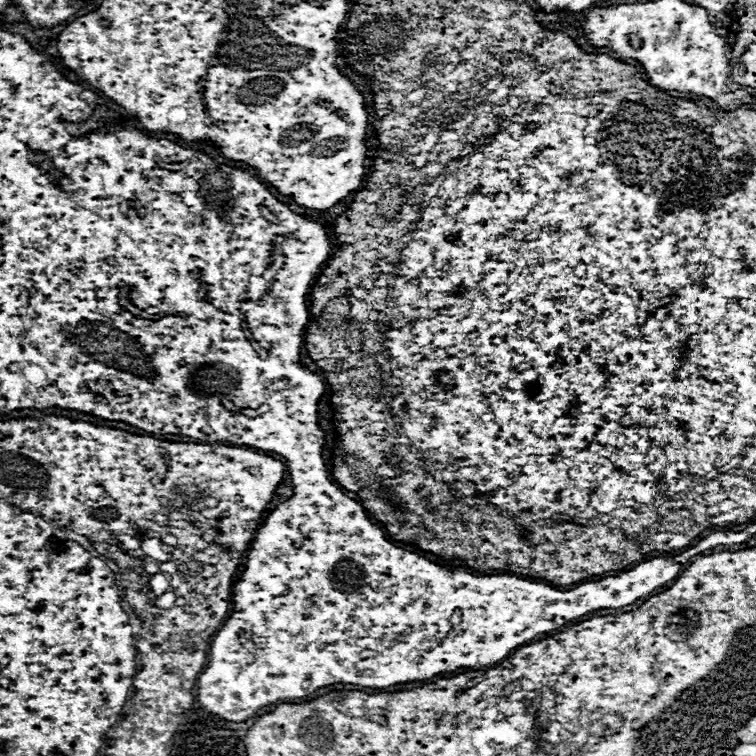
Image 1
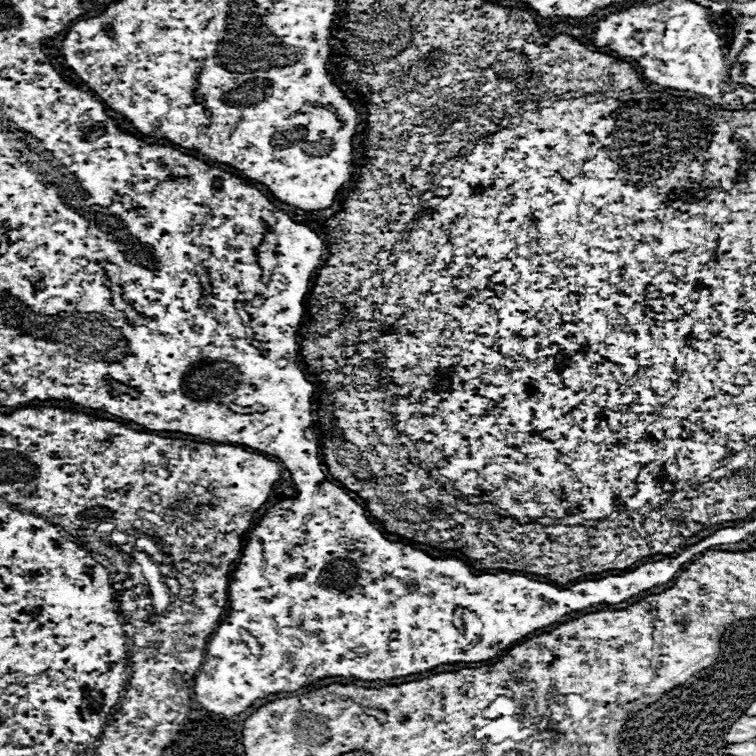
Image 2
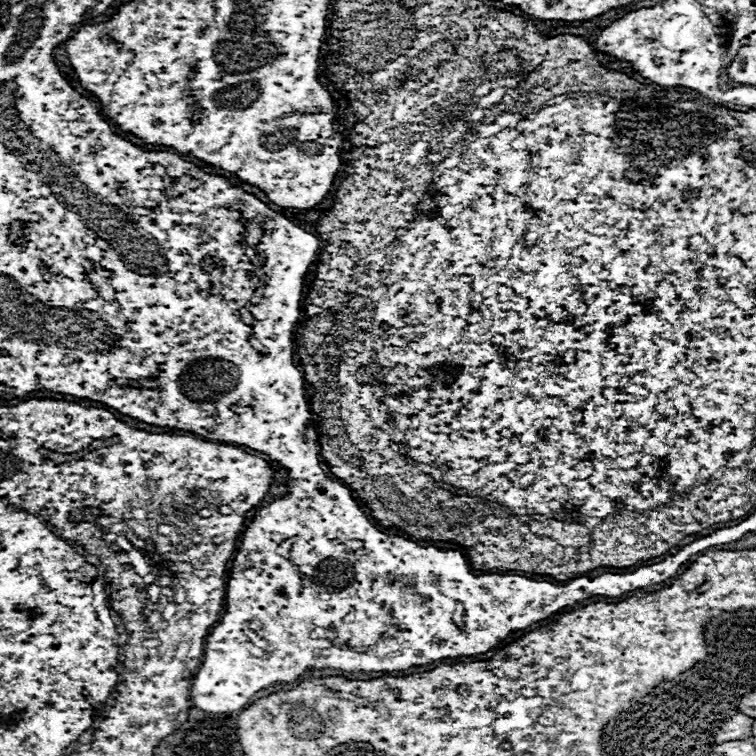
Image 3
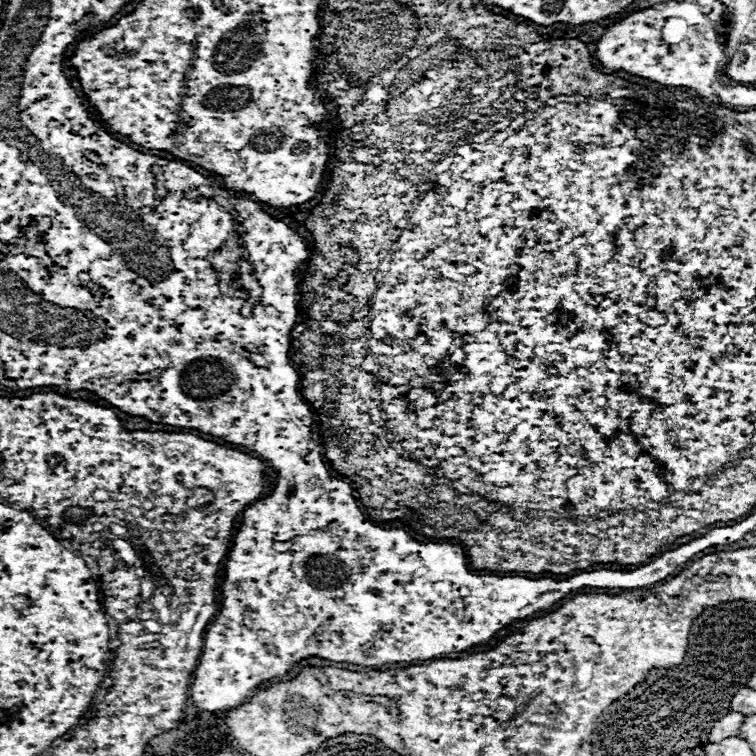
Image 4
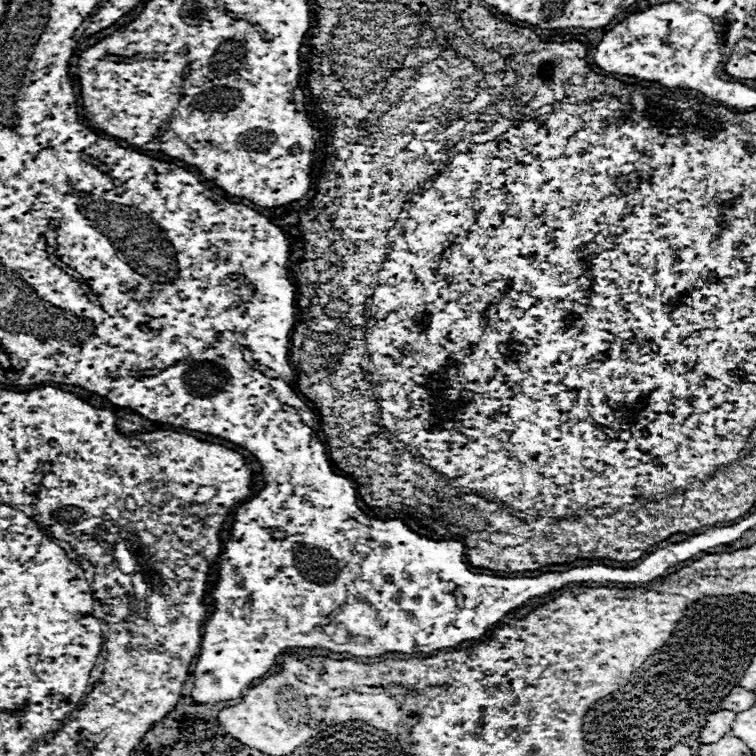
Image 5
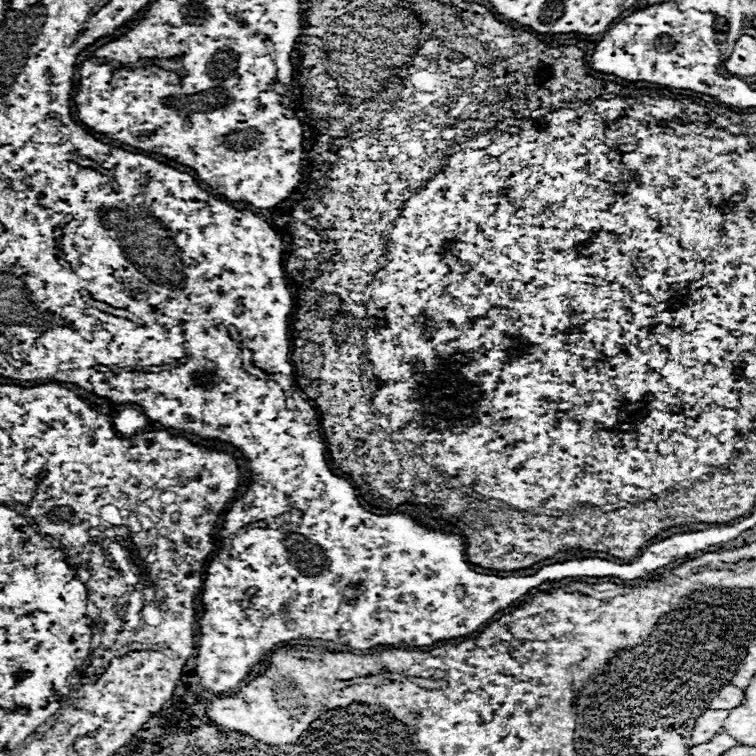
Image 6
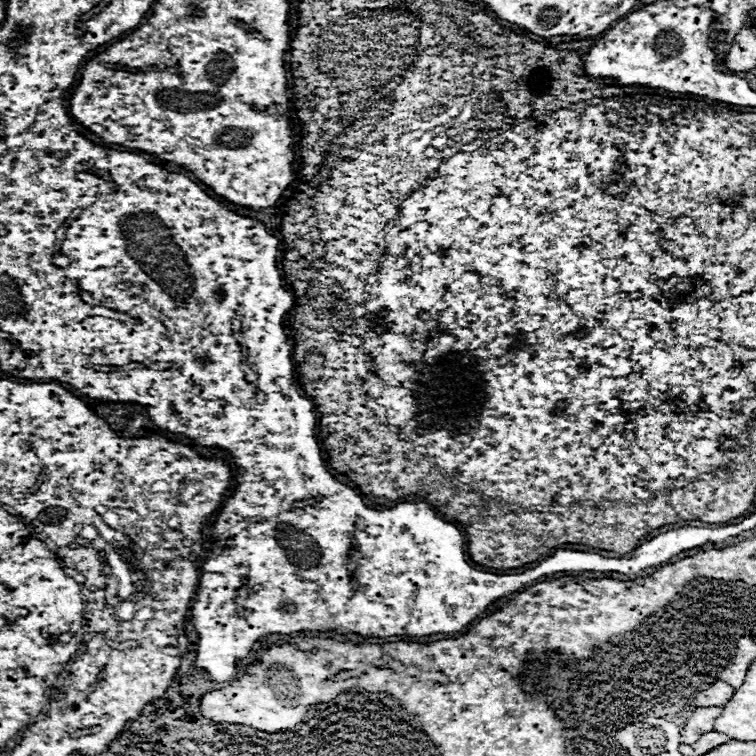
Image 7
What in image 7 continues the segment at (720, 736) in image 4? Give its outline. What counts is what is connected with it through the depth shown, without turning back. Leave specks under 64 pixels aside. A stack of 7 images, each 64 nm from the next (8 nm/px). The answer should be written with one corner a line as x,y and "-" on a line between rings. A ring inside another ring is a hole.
696,708
684,730
682,730
682,744
694,744
702,734
714,730
714,720
720,716
720,708

